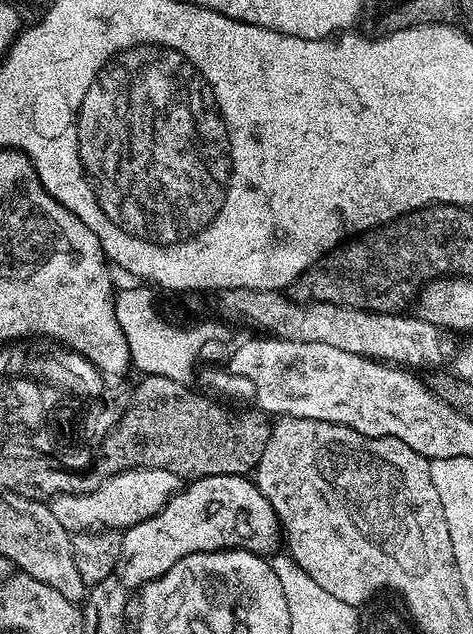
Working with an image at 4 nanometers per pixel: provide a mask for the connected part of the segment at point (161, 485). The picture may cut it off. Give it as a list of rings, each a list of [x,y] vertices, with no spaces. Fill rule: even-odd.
[[[137,467],[126,469],[101,483],[88,493],[65,495],[58,493],[50,498],[53,519],[61,523],[68,533],[82,533],[85,529],[117,529],[126,531],[137,523],[149,519],[165,507],[165,503],[181,488],[181,478],[173,471],[161,471],[161,467]]]

